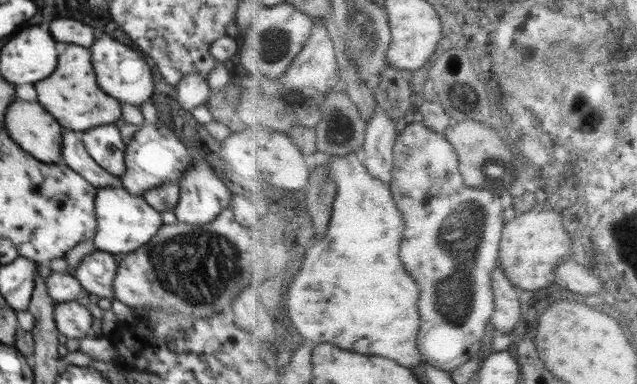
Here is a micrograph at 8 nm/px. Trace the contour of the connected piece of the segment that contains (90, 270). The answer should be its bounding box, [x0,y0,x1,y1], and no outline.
[75,250,118,302]

